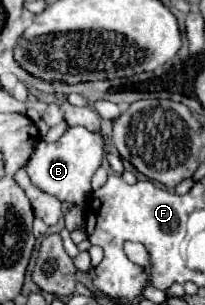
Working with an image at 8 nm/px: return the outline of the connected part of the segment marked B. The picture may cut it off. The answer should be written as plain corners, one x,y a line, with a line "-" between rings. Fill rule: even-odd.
69,127
63,137
55,143
39,141
33,157
25,165
35,187
59,197
61,201
85,205
91,193
91,177
105,157
105,141
101,133
89,131
87,127

